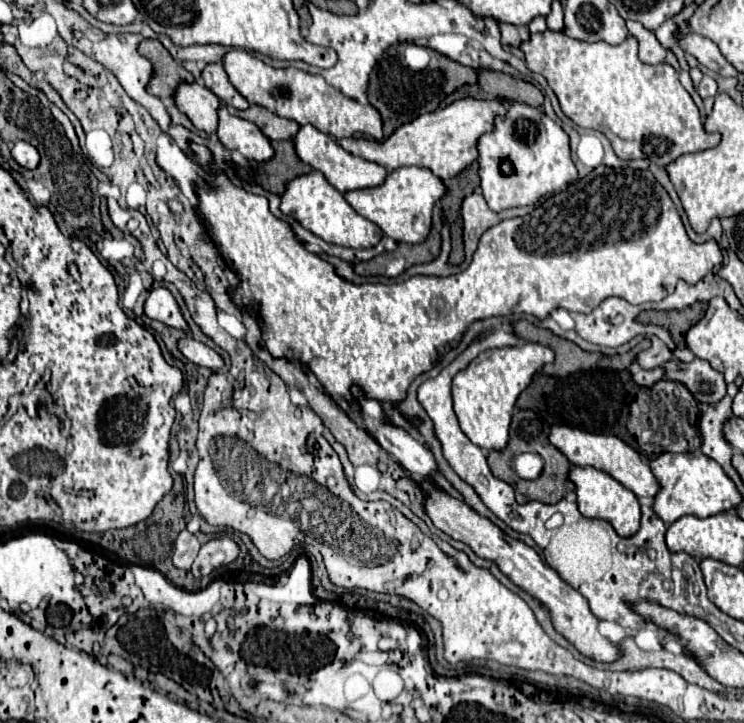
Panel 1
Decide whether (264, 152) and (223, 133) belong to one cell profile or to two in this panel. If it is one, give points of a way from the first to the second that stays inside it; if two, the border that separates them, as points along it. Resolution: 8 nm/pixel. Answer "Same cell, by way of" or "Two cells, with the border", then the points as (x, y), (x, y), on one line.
Same cell, by way of (252, 139)

